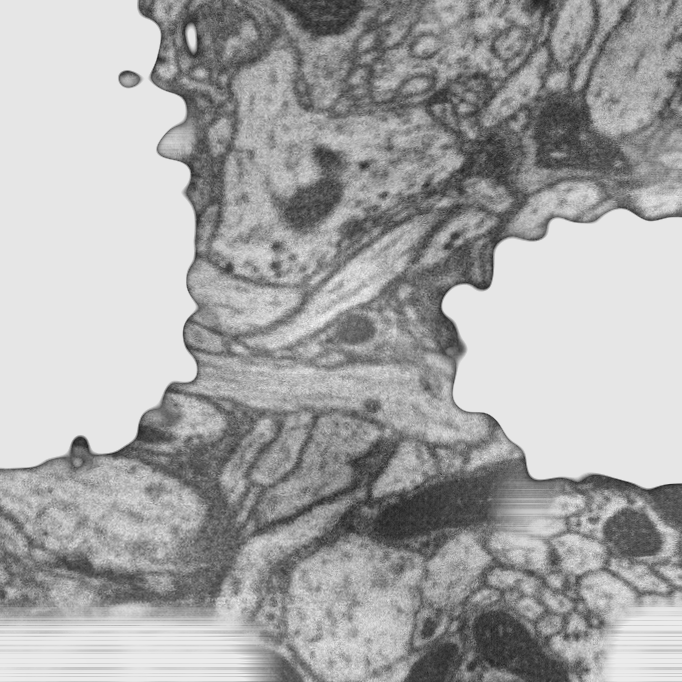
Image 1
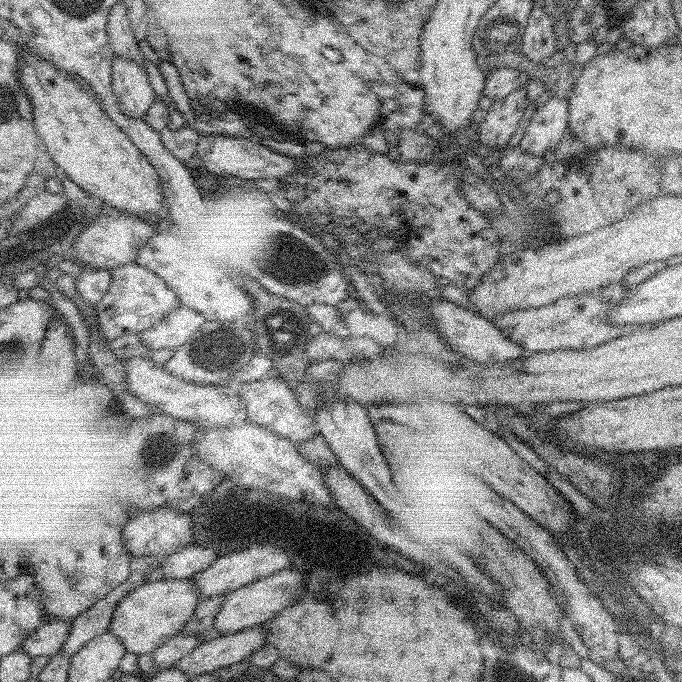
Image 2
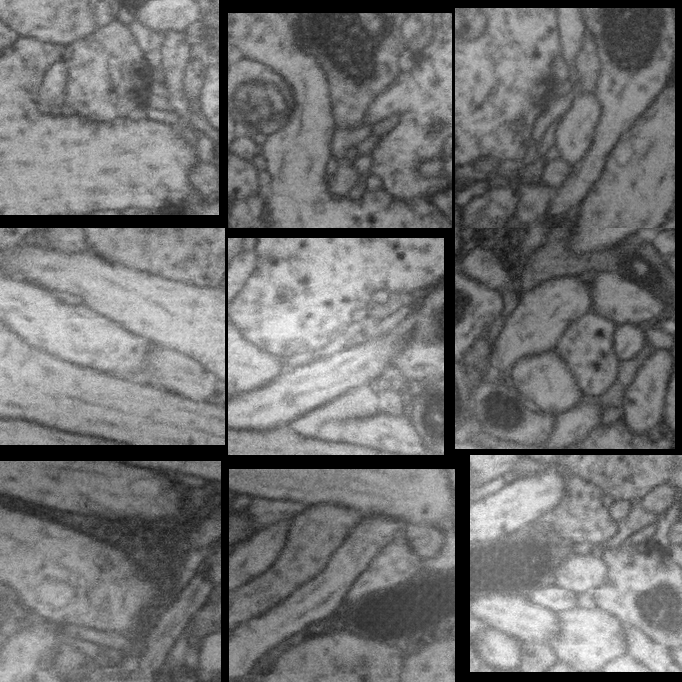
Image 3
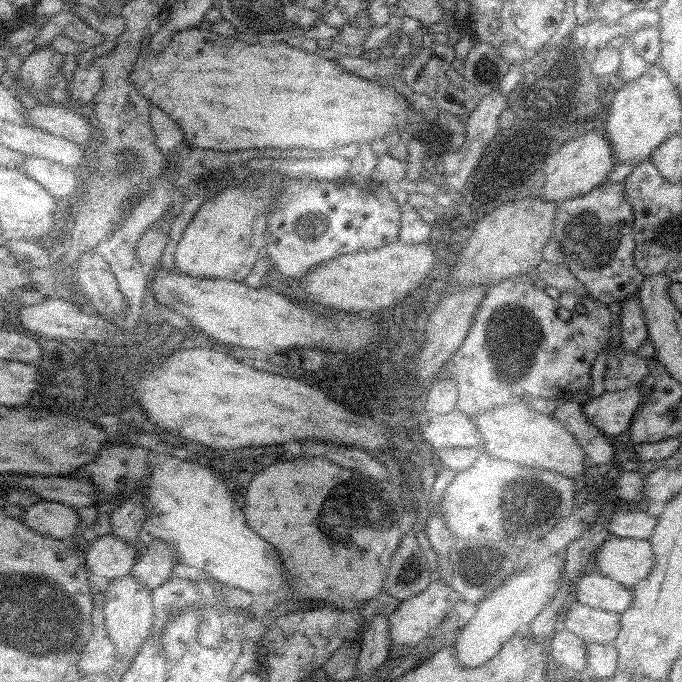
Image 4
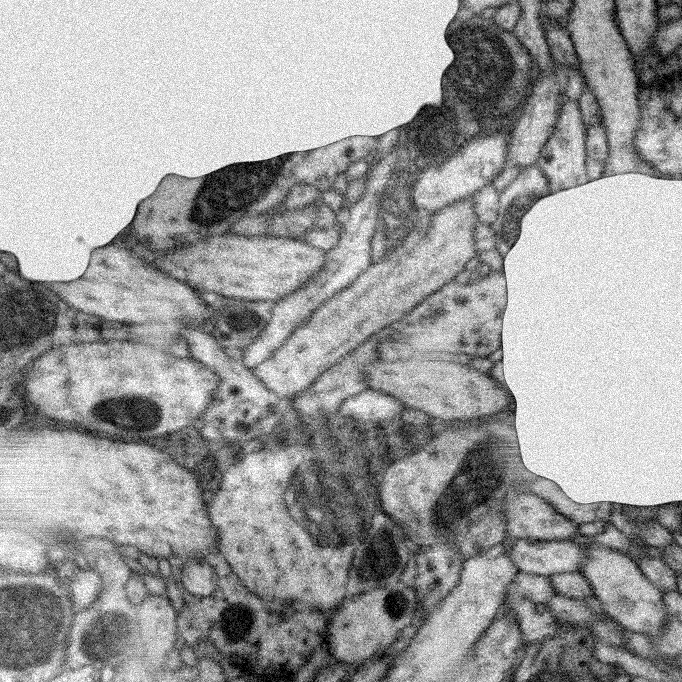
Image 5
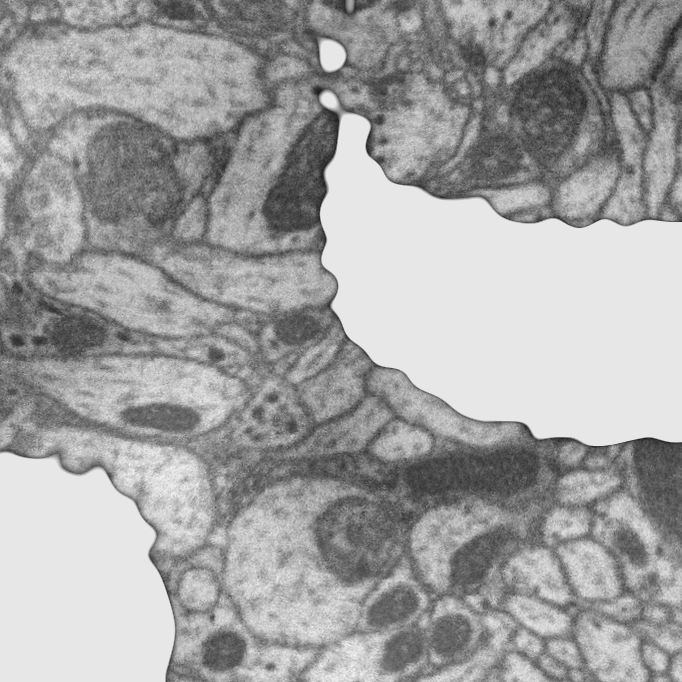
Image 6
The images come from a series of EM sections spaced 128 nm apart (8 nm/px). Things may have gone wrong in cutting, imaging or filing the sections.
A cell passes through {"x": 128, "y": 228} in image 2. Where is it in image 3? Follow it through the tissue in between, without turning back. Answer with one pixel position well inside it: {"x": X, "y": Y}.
{"x": 624, "y": 302}

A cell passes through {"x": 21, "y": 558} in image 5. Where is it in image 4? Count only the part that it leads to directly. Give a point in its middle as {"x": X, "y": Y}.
{"x": 60, "y": 522}

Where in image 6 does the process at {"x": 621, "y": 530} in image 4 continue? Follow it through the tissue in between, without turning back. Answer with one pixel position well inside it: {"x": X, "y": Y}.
{"x": 556, "y": 525}

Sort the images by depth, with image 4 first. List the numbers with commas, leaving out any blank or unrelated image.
4, 5, 6, 1, 3, 2

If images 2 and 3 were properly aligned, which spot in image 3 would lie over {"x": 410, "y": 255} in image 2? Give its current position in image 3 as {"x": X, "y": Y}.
{"x": 318, "y": 323}

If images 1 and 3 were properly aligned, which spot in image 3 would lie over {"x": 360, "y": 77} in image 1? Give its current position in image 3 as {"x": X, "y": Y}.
{"x": 382, "y": 152}

